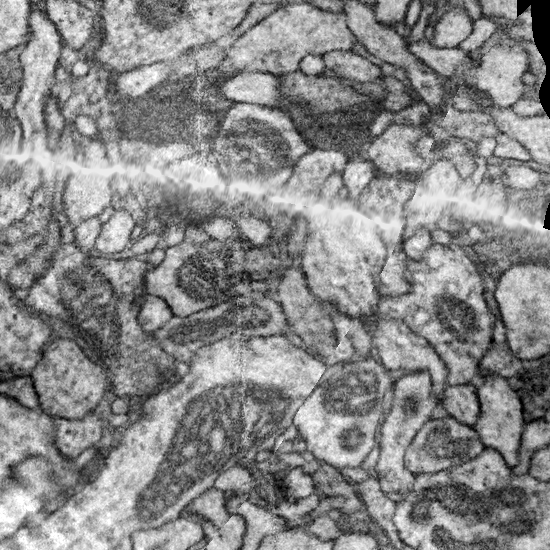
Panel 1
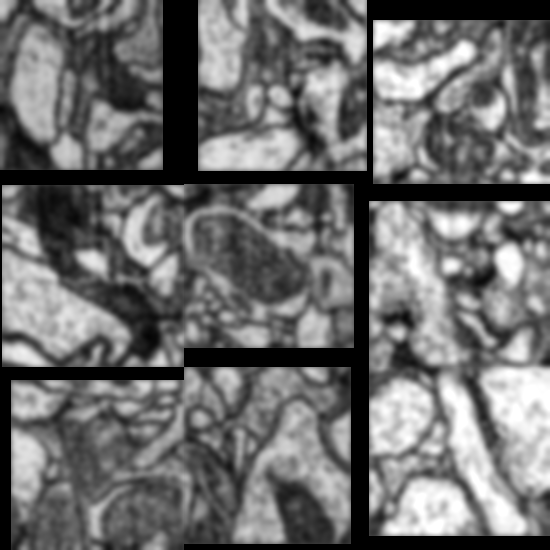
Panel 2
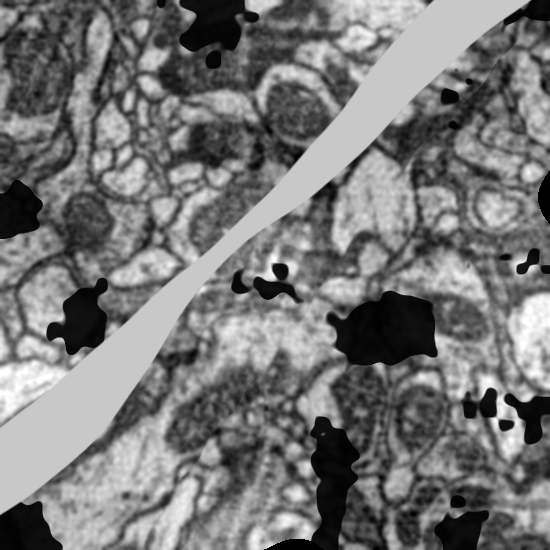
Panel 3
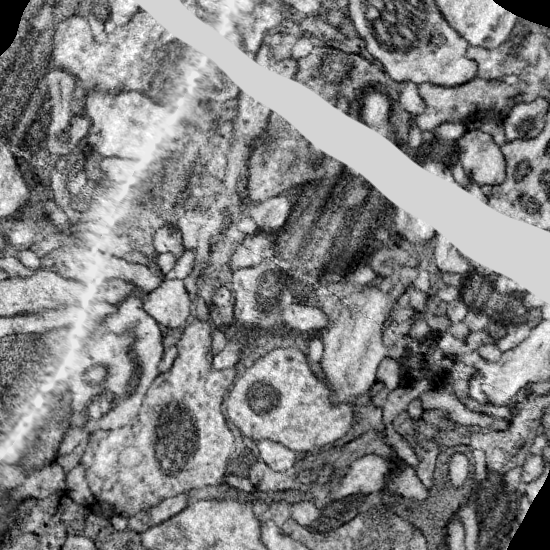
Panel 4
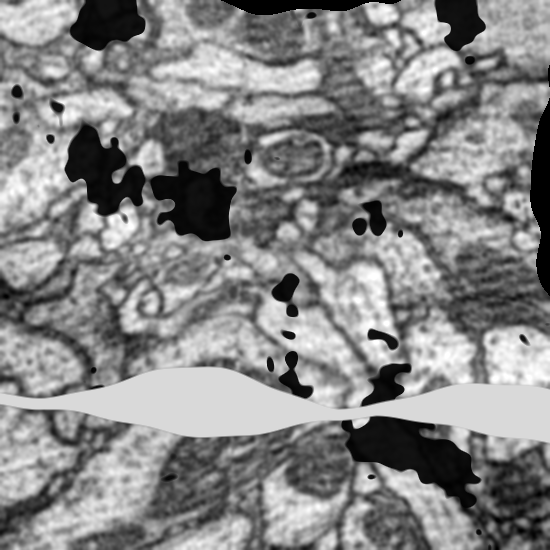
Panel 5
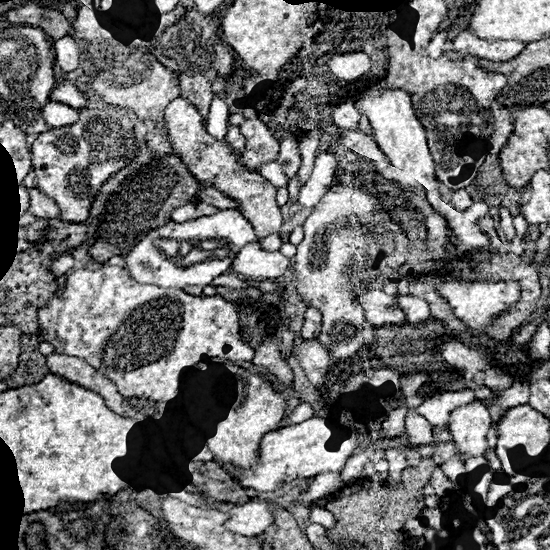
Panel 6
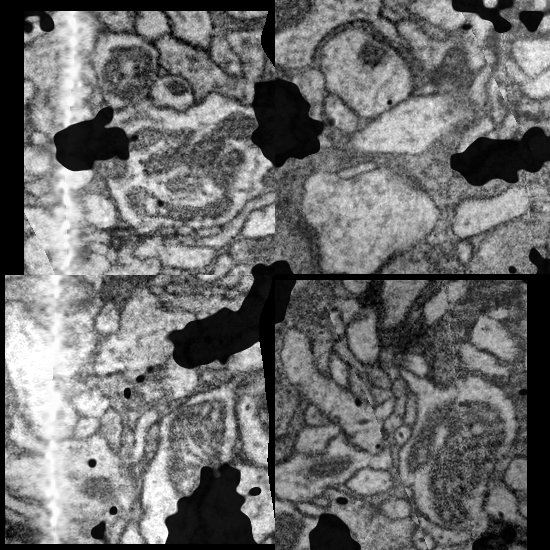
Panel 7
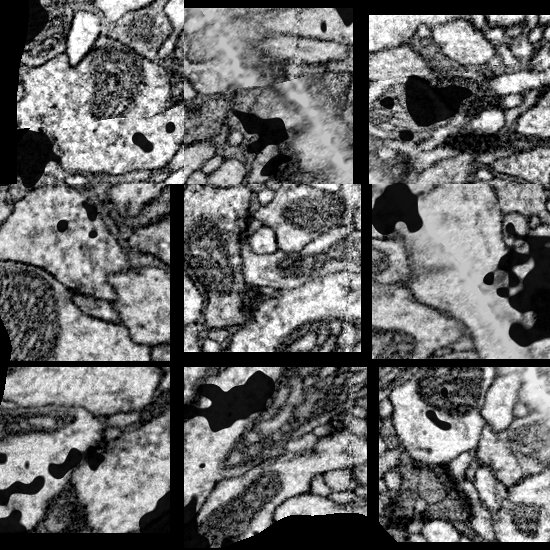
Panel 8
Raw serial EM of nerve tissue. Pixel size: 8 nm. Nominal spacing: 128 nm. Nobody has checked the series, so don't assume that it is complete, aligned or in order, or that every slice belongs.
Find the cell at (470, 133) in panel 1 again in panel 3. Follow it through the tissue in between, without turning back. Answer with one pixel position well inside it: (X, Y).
(496, 133)

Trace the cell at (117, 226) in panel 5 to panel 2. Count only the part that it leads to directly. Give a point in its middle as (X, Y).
(226, 376)

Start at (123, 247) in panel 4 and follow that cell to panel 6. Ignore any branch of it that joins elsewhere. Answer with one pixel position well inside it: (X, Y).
(271, 171)

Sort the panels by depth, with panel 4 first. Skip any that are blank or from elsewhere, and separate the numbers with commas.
4, 6, 7, 2, 3, 1, 8, 5

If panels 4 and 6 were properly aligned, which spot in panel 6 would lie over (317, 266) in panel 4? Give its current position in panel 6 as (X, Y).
(383, 364)

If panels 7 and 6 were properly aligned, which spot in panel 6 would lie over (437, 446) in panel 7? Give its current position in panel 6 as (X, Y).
(330, 254)

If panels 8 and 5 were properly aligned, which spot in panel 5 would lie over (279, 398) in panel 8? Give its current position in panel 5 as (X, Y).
(159, 490)

